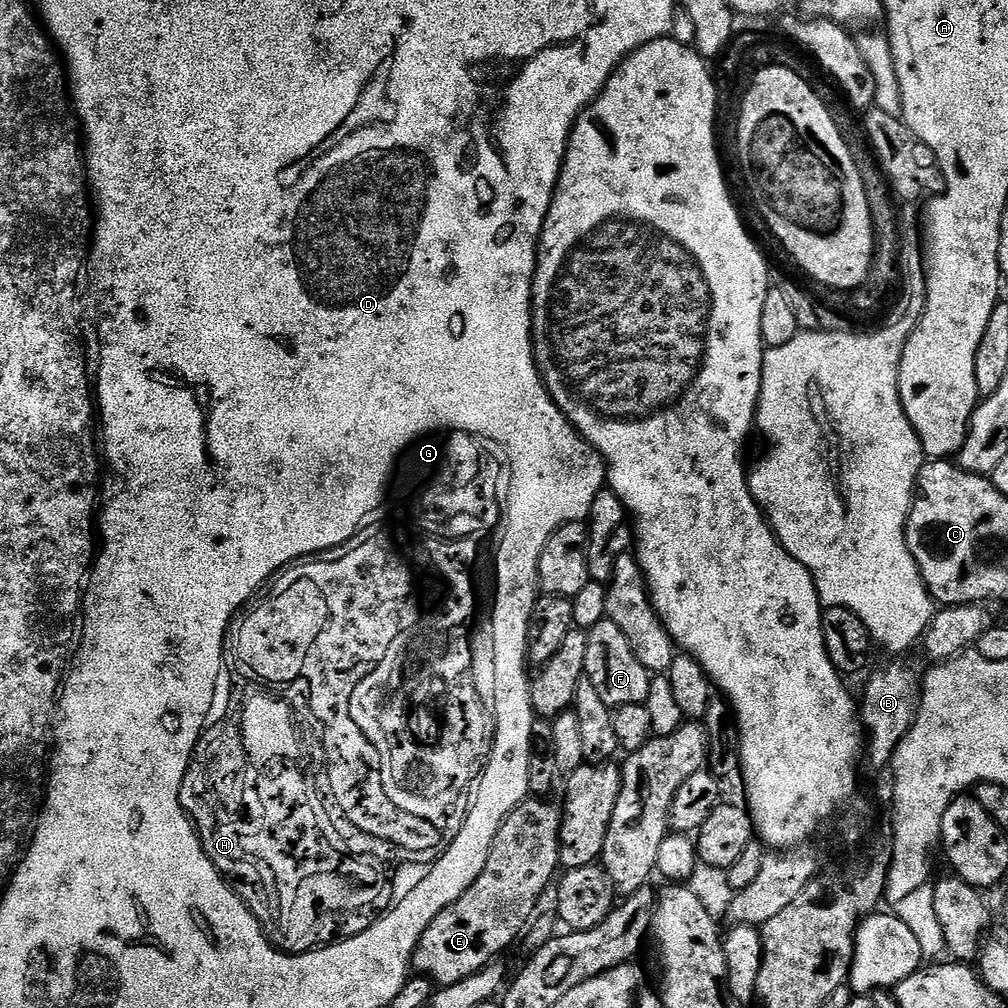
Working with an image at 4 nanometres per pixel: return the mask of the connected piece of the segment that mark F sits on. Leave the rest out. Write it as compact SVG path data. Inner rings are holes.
M605 619L598 626L587 629L586 658L584 659L584 674L587 680L598 690L598 698L610 709L618 709L635 704L647 705L652 676L638 662L626 634L614 626L614 622Z

